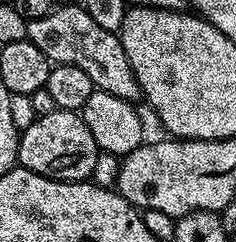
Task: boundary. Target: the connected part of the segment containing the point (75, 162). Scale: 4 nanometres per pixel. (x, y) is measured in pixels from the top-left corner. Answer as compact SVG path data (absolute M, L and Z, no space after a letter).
M58 108L50 115L42 115L34 123L30 123L30 127L19 134L16 146L16 155L23 168L55 181L89 180L100 153L83 116L76 111Z

